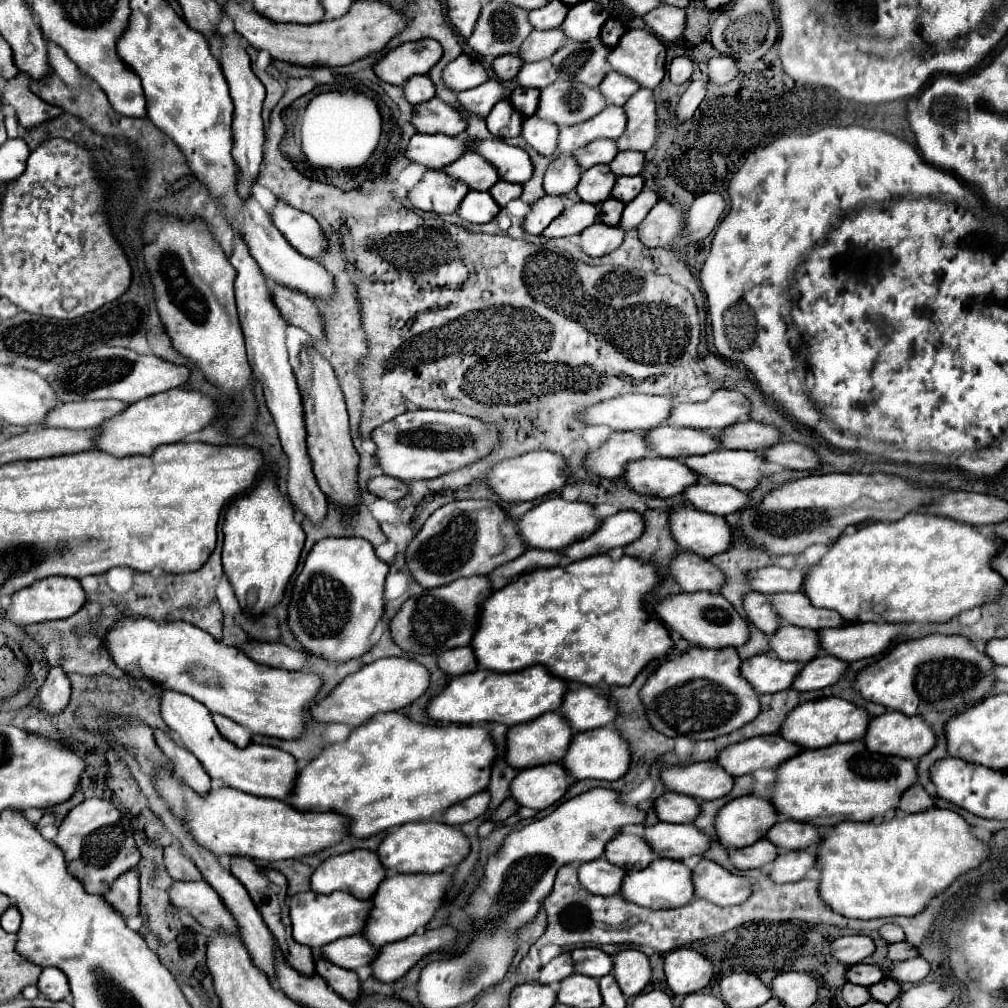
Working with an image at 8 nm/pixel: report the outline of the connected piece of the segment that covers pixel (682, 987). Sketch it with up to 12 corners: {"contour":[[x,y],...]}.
{"contour":[[691,948],[665,958],[673,994],[693,994],[713,978],[713,964]]}

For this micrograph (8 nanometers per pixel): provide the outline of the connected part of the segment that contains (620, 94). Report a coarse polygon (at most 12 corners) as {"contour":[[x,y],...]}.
{"contour":[[609,72],[599,84],[601,94],[623,106],[641,86],[619,72]]}

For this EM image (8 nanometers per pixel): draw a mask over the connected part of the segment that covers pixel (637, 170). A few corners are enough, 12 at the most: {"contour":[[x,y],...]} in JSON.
{"contour":[[619,152],[609,168],[617,176],[637,176],[645,156]]}

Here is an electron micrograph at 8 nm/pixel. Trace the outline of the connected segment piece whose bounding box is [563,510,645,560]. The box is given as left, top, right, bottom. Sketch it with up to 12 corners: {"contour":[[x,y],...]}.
{"contour":[[639,512],[605,518],[593,536],[567,546],[571,560],[605,554],[645,532]]}

